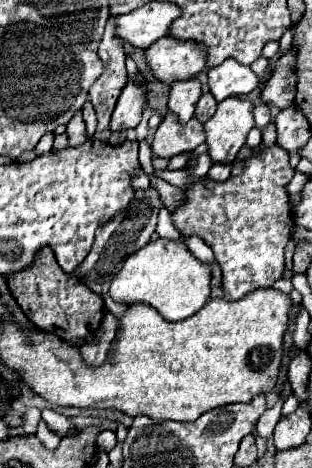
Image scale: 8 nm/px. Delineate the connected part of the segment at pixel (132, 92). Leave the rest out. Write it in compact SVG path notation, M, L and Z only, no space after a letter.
M139 73L137 79L129 79L111 115L111 131L135 129L141 121L143 107L149 103L149 99L151 99L151 91L147 77Z

